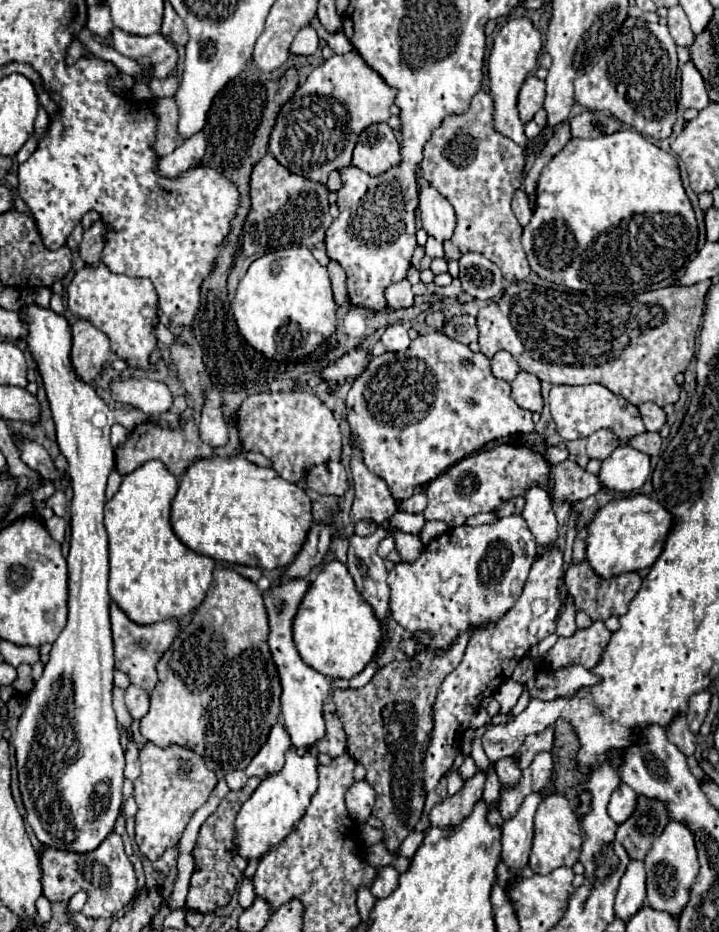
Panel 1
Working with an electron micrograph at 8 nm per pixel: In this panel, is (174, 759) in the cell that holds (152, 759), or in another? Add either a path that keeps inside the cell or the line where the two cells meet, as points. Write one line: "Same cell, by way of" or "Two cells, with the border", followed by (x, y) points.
Same cell, by way of (163, 755)

